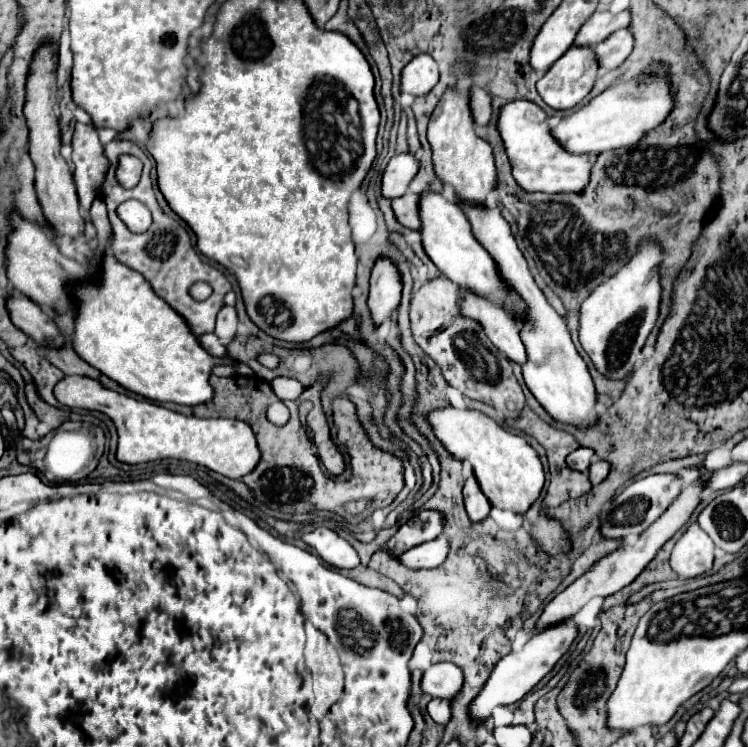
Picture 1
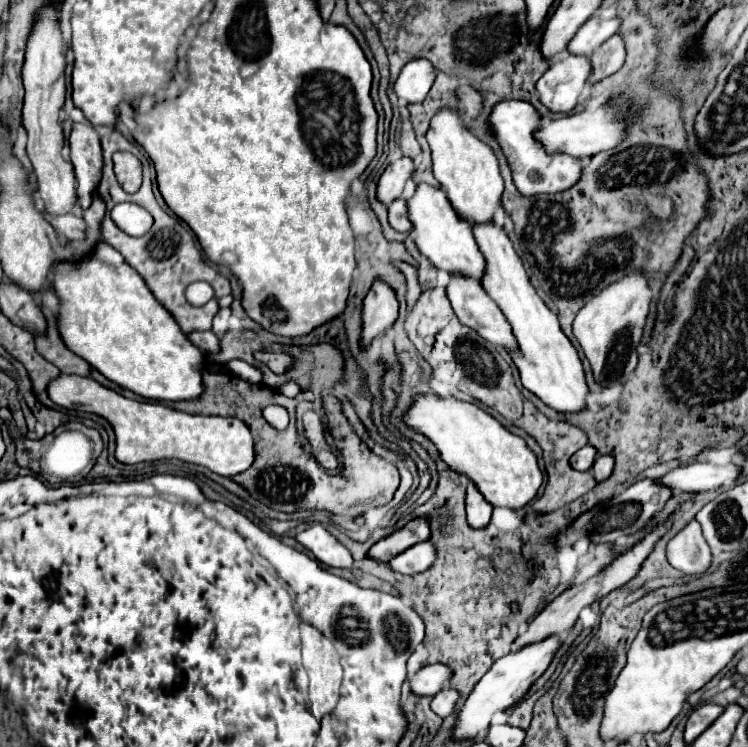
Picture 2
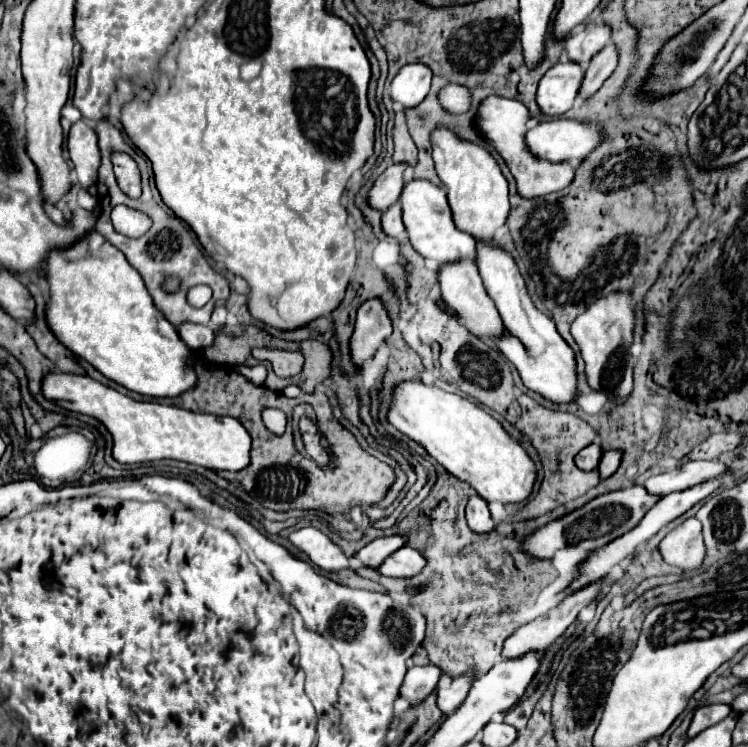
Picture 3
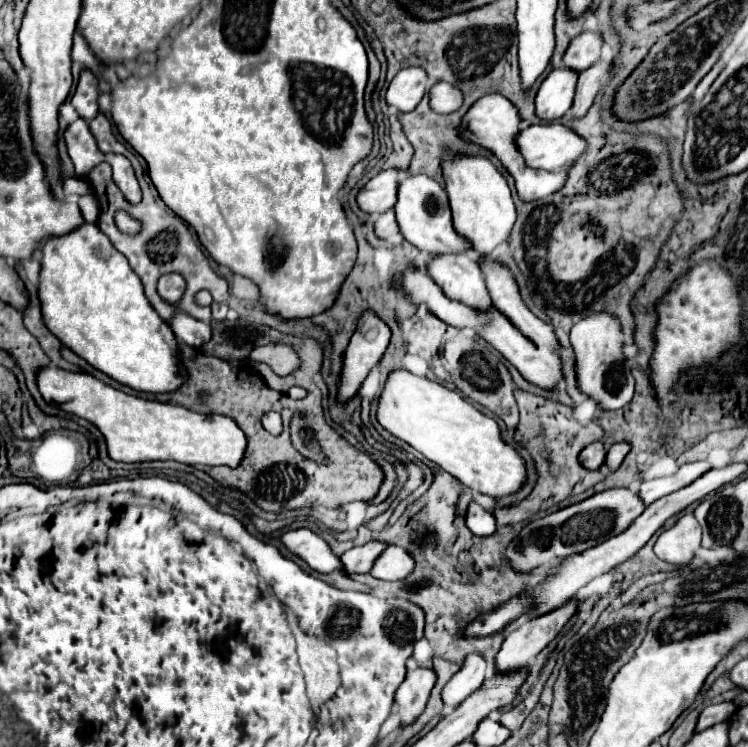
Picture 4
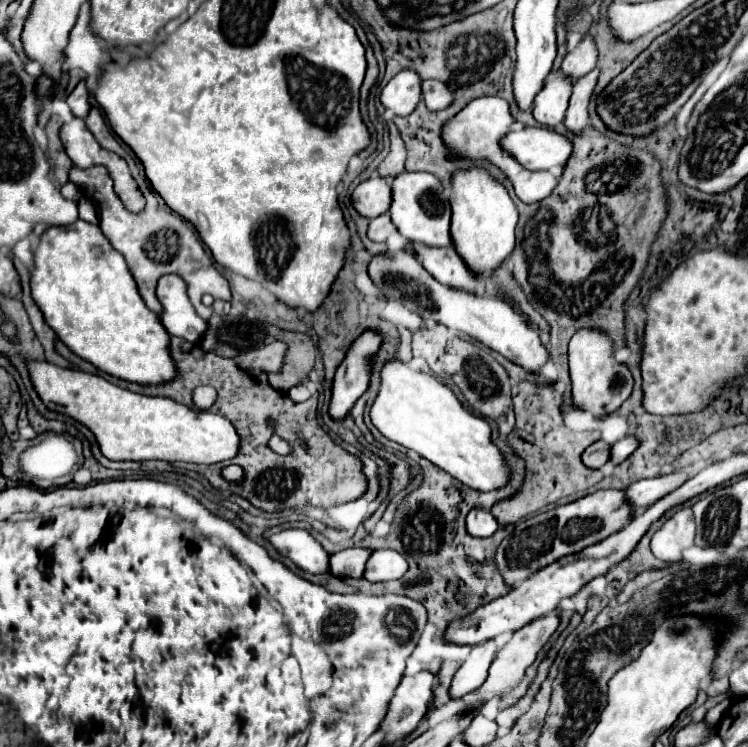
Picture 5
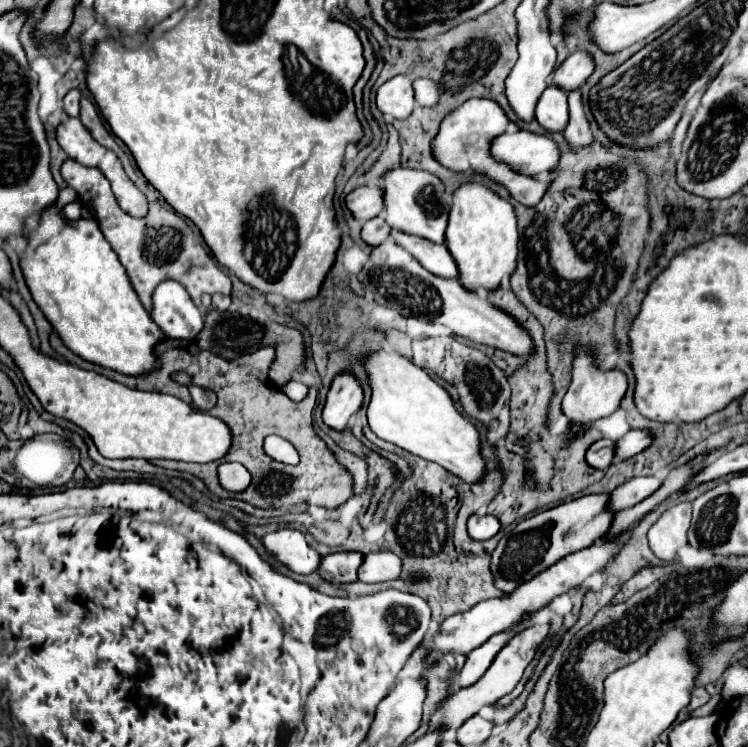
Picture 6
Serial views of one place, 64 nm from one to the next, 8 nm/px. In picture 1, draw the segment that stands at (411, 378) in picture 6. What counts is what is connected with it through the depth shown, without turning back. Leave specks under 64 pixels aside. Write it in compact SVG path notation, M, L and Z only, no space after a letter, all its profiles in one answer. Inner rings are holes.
M434 410L430 414L430 422L444 448L458 460L470 462L478 484L492 506L510 510L514 514L526 514L528 508L538 500L544 488L542 462L536 450L522 436L506 432L492 418L478 410Z

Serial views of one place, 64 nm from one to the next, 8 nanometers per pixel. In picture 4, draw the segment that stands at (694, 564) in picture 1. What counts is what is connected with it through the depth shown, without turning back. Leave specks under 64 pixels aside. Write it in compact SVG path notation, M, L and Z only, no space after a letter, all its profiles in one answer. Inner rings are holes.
M684 512L684 516L680 516L672 528L660 534L660 538L654 544L654 552L664 562L686 566L694 560L694 554L700 548L700 540L700 524L696 524L692 512Z

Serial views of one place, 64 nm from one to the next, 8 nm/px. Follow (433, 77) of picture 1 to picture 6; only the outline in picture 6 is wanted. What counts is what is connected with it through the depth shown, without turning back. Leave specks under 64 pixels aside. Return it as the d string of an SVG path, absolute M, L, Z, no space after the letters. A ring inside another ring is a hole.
M394 76L386 84L382 84L376 94L376 104L382 114L390 114L398 120L408 118L416 104L416 98L412 92L412 78Z

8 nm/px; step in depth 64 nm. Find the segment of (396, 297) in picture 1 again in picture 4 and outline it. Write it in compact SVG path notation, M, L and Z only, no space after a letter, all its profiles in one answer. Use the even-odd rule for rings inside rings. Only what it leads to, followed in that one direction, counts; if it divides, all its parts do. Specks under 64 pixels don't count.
M366 308L360 316L360 322L356 326L356 332L350 338L350 344L344 356L340 394L338 394L342 402L346 402L358 392L368 370L384 354L388 340L390 340L388 324L382 318L378 318L372 308Z

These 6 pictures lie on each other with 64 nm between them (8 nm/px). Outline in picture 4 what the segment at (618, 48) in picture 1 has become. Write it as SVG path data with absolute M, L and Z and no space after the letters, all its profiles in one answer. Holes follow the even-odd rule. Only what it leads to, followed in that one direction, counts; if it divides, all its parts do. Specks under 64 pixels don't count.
M598 60L592 68L580 72L578 86L576 86L576 98L574 98L574 106L572 106L574 116L584 116L588 112L588 108L592 106L594 96L600 88L600 80L608 72L610 72L610 62L608 60Z

